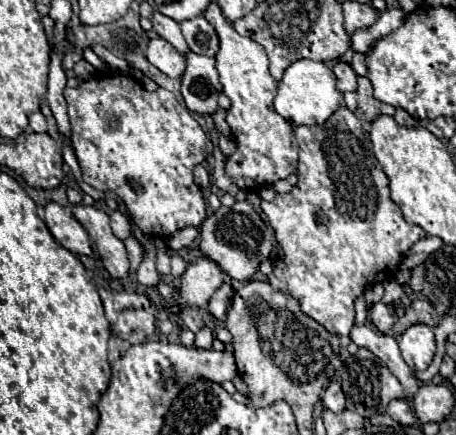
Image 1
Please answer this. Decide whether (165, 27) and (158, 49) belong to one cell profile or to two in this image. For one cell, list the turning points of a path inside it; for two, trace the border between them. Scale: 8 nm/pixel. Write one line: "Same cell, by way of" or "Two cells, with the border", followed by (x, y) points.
Two cells, with the border (159, 37), (167, 40), (169, 44), (172, 44), (182, 55), (184, 55)

